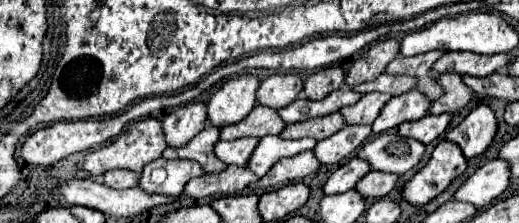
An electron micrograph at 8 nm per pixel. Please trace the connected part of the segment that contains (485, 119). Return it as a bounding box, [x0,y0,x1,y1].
[445,104,497,158]

